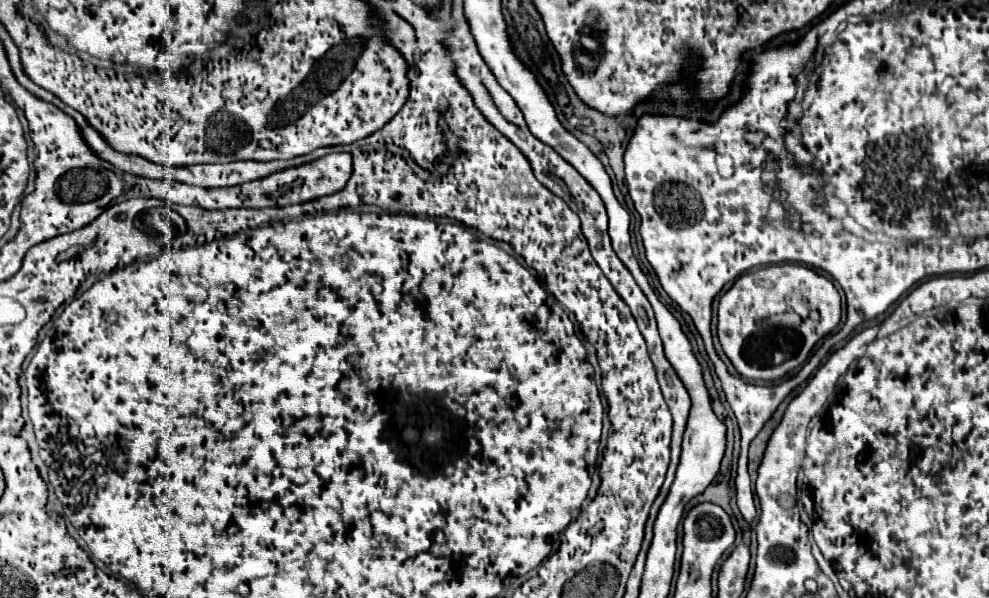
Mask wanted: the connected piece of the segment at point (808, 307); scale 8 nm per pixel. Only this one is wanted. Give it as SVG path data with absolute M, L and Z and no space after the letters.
M773 264L759 272L739 276L733 286L719 300L719 342L743 378L751 380L779 380L787 372L799 368L813 346L833 332L841 320L841 298L837 288L825 276L801 264Z

